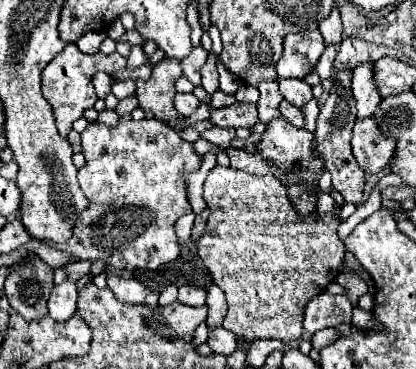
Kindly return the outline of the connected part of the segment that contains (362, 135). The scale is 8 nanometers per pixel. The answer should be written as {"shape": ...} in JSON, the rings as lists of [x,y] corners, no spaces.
{"shape":[[[373,118],[357,120],[353,128],[353,154],[365,172],[379,172],[395,154],[395,138],[383,136]]]}

